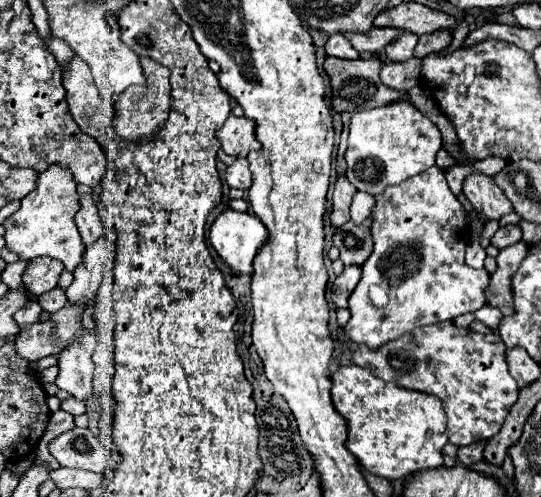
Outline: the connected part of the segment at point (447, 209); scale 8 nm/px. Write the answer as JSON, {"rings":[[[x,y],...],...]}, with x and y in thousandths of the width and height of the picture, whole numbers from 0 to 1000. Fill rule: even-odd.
{"rings":[[[799,332],[784,348],[758,356],[754,364],[732,376],[717,376],[713,384],[695,392],[684,441],[688,441],[684,465],[691,481],[691,505],[669,533],[669,561],[643,602],[643,622],[651,638],[636,658],[636,670],[654,690],[699,702],[710,690],[762,666],[765,658],[832,646],[854,630],[876,630],[898,610],[898,577],[906,569],[906,549],[898,541],[872,541],[858,525],[858,505],[865,493],[861,477],[869,485],[869,457],[861,449],[861,425],[854,408],[843,400],[843,392],[832,384],[824,368],[821,340]],[[710,561],[713,561],[710,581],[713,594],[721,598],[721,610],[710,622],[699,622],[680,606],[680,577],[706,573]]]}

